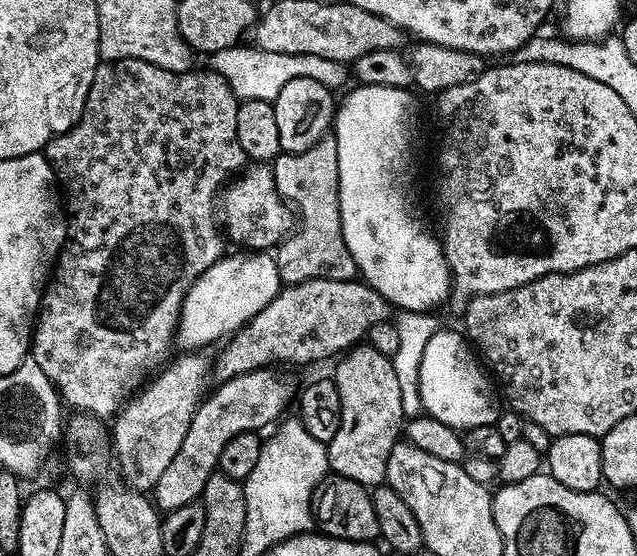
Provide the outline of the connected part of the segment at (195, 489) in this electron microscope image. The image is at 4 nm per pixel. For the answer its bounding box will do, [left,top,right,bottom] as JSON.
[155,371,295,513]

